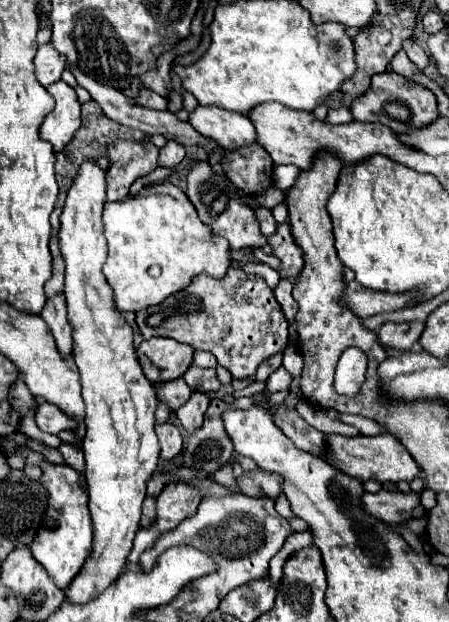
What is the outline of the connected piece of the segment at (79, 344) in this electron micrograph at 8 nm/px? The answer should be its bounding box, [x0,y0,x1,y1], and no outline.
[59,158,159,604]

